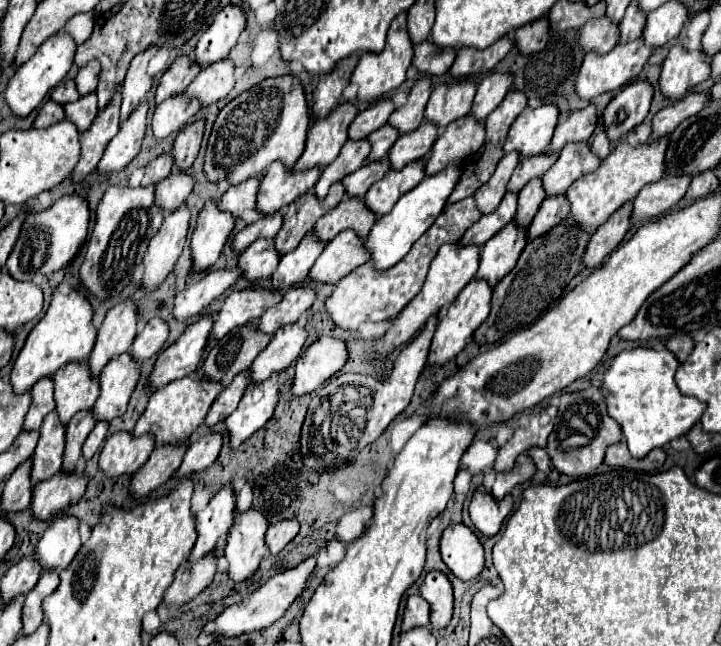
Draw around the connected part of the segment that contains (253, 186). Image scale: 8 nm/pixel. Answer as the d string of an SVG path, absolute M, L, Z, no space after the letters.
M248 179L244 183L236 185L236 187L230 187L222 195L218 207L224 209L224 211L230 211L234 219L242 219L244 211L256 207L256 191L258 191L258 185L260 185L258 179Z

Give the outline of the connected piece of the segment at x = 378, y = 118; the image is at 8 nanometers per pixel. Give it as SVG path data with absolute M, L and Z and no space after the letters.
M382 99L378 101L376 105L368 107L366 111L358 113L356 119L350 123L350 129L348 129L348 137L352 141L360 141L360 139L366 139L372 131L376 131L378 127L386 125L388 117L392 115L394 111L394 103L390 99Z

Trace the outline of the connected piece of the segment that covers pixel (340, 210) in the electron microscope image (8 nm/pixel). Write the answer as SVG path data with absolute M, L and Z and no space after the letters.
M344 197L342 203L336 209L332 209L330 213L326 213L324 217L318 219L318 223L314 225L312 235L318 241L328 243L340 231L352 229L352 231L356 231L356 235L366 239L370 229L372 229L372 225L374 225L374 221L376 221L376 217L372 215L372 211L368 211L364 207L364 199Z

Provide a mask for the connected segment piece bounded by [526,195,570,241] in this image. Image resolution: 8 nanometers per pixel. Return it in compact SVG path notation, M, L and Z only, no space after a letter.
M558 195L558 197L552 197L552 199L544 199L534 221L530 223L526 235L528 235L528 241L536 239L536 235L544 235L544 231L550 231L552 227L556 227L556 223L562 223L570 213L570 207L568 207L568 201L564 195Z

